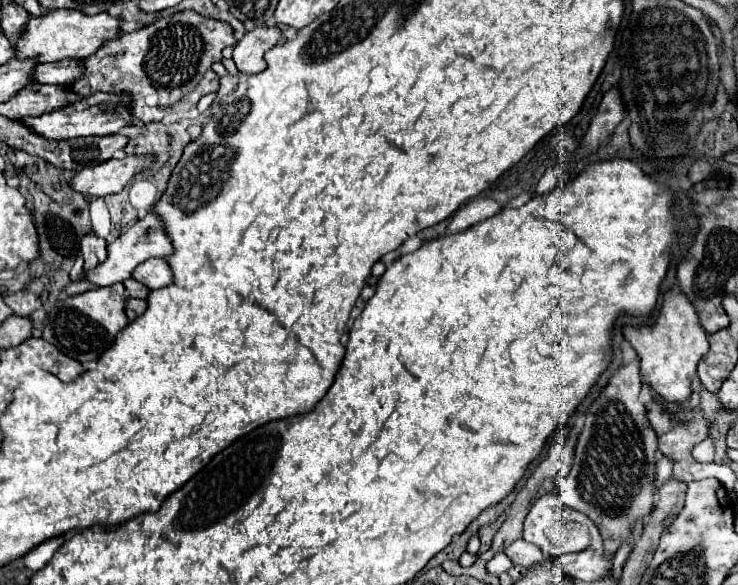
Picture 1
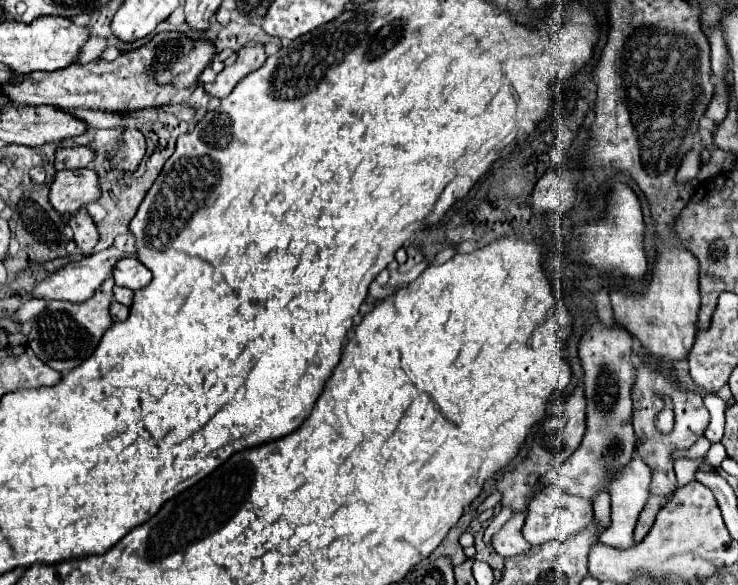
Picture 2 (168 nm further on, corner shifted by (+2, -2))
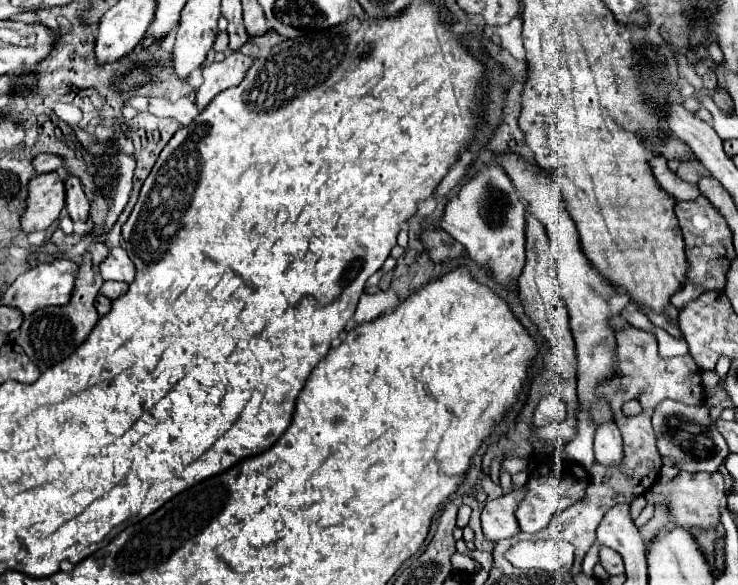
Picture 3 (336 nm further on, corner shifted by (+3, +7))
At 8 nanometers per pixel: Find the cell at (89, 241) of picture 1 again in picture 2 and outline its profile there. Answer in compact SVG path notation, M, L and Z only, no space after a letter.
M85 208L77 210L77 212L71 216L69 226L71 226L73 234L75 234L73 240L75 240L77 248L79 248L81 252L85 252L85 254L91 252L91 250L95 248L97 240L99 240L99 234L97 234L97 228L95 228L91 216L87 214L87 210L85 210Z

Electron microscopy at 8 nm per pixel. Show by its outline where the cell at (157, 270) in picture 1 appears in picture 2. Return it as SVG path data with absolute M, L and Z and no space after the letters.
M121 258L113 268L113 280L117 286L125 286L131 290L145 288L151 282L151 272L137 258Z

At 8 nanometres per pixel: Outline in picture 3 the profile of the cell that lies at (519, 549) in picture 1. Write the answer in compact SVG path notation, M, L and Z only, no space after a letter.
M526 485L514 489L508 495L502 495L500 499L486 503L482 511L482 531L488 541L498 543L502 539L510 539L520 533L516 521L516 509L524 499L524 495L526 495Z

